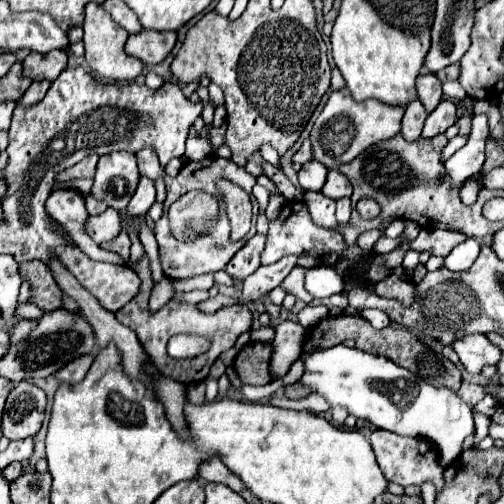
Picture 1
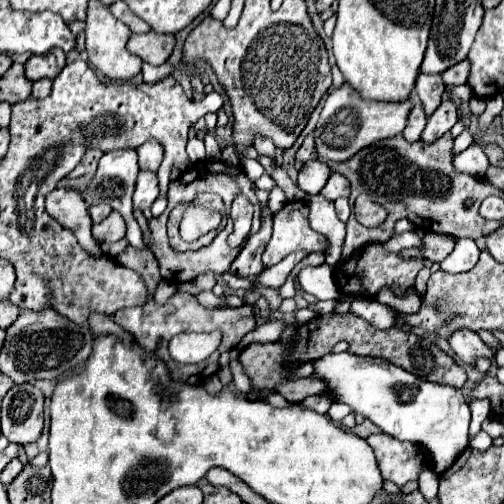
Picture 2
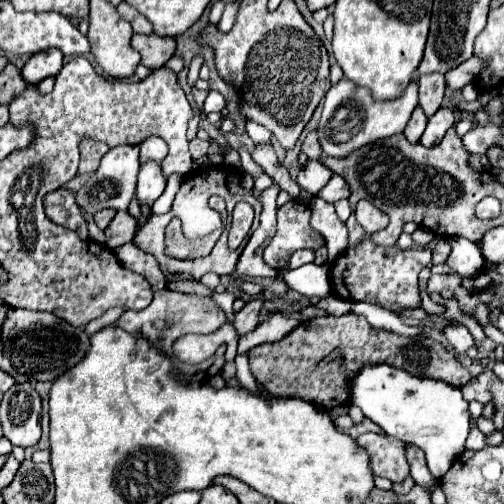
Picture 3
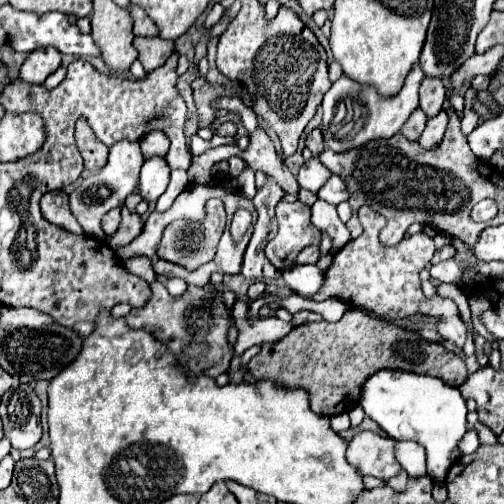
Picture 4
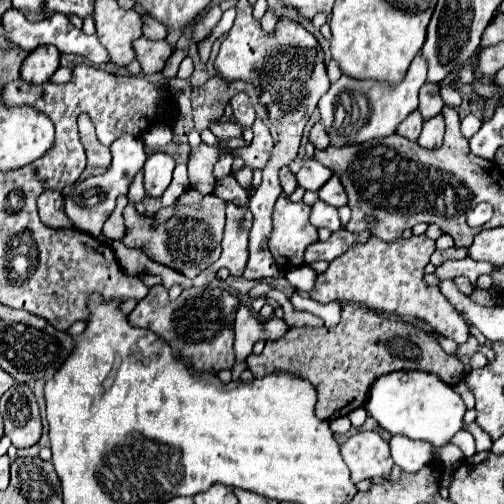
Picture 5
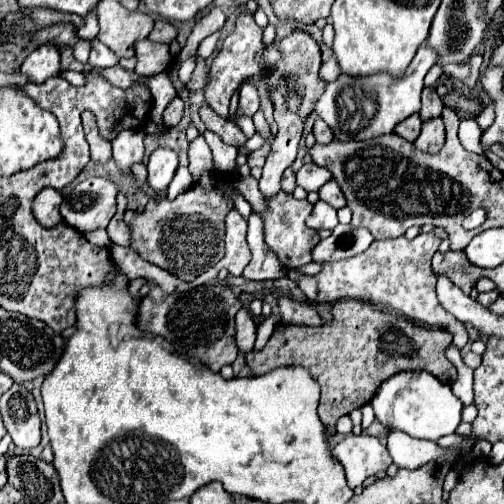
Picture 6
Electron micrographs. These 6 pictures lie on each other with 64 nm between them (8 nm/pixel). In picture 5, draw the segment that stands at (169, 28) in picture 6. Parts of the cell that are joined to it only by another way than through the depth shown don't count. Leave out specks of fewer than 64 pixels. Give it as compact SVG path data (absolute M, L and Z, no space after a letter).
M144 14L144 36L150 40L164 40L168 34L168 28L160 24L156 18Z

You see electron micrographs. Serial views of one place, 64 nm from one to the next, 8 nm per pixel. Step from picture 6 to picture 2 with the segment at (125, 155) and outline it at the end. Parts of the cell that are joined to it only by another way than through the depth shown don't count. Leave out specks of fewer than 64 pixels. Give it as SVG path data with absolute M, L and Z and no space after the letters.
M110 150L106 152L102 158L100 158L100 164L98 164L98 170L92 178L92 182L86 186L86 190L82 192L82 198L88 206L94 206L94 204L108 204L112 206L114 210L118 210L126 224L128 224L128 232L126 232L126 240L136 246L136 248L144 248L144 242L142 242L142 230L138 226L138 222L134 220L132 216L132 194L134 194L134 184L136 184L136 176L138 176L138 156L136 156L136 150Z

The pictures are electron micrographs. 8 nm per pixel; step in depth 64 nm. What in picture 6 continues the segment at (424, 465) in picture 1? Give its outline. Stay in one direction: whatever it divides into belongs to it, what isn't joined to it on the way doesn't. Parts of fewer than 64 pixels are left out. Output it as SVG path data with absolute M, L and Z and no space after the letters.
M364 434L346 436L332 448L332 458L344 468L346 482L352 490L360 486L368 476L384 472L392 464L386 446L380 444L374 436Z

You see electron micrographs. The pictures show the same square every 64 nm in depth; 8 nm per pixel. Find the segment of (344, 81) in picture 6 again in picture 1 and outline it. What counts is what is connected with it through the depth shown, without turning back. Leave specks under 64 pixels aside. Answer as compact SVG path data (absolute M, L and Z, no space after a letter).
M348 88L332 92L310 134L314 158L328 168L354 160L368 146L396 136L400 132L400 122L402 122L404 110L406 110L406 106L388 106L378 100L356 102Z

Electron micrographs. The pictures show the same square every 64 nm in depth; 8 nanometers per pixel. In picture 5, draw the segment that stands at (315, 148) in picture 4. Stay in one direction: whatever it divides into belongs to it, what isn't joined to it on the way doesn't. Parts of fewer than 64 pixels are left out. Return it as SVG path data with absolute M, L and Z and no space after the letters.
M316 122L312 132L310 132L310 142L316 146L316 148L326 148L330 144L330 138L322 126L322 122Z

